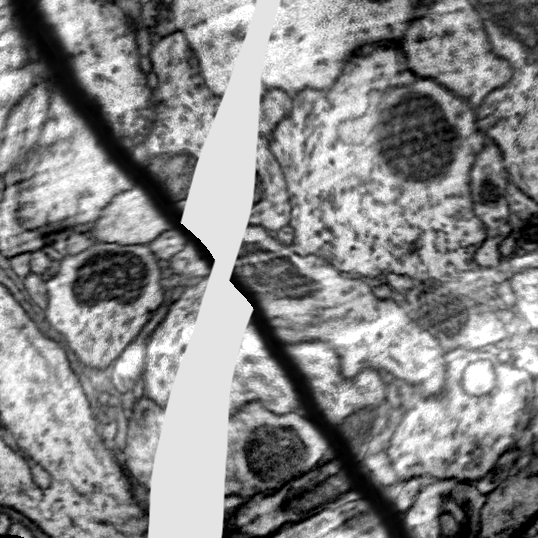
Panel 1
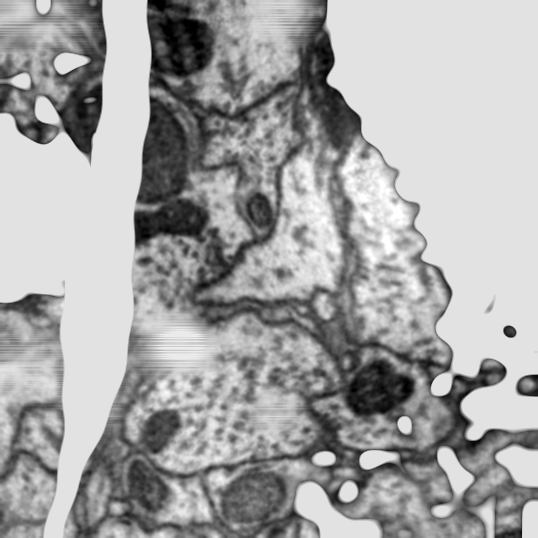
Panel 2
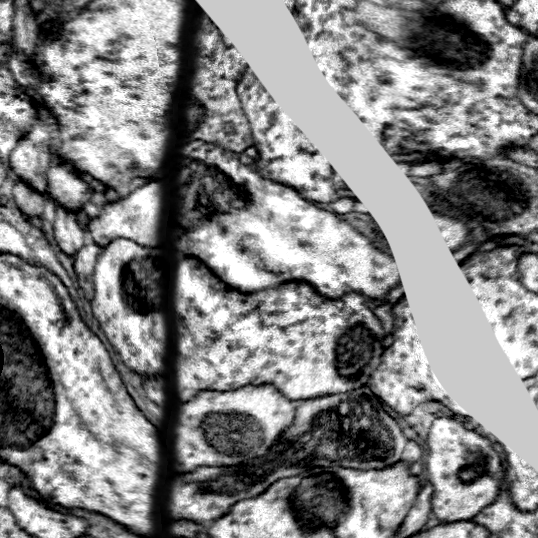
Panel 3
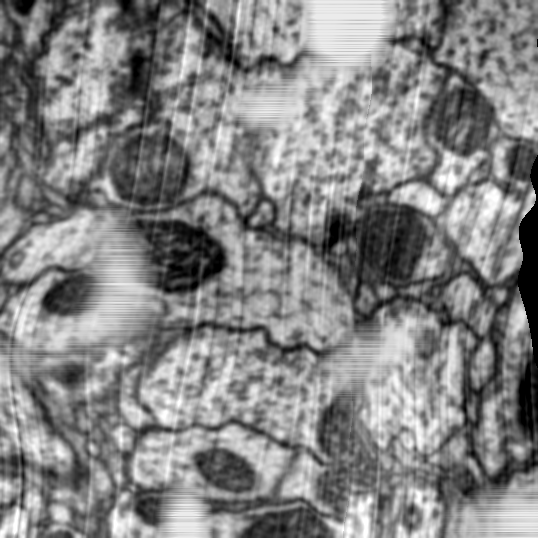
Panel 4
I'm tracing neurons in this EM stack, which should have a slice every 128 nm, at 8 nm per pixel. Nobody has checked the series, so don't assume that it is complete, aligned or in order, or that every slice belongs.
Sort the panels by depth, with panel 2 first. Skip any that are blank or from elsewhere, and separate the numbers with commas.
2, 1, 3, 4

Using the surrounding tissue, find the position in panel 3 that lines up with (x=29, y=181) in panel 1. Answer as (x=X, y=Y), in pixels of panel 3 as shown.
(x=55, y=167)

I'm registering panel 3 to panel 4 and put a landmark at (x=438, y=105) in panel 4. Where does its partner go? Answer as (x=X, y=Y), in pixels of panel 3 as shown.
(x=516, y=65)

